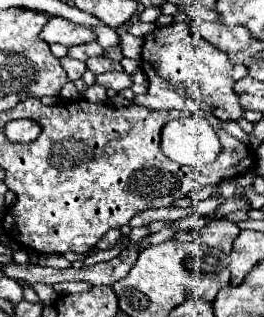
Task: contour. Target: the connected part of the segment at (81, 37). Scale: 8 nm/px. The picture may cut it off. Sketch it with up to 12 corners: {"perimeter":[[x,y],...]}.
{"perimeter":[[51,18],[39,34],[47,44],[77,46],[95,40],[85,26]]}

